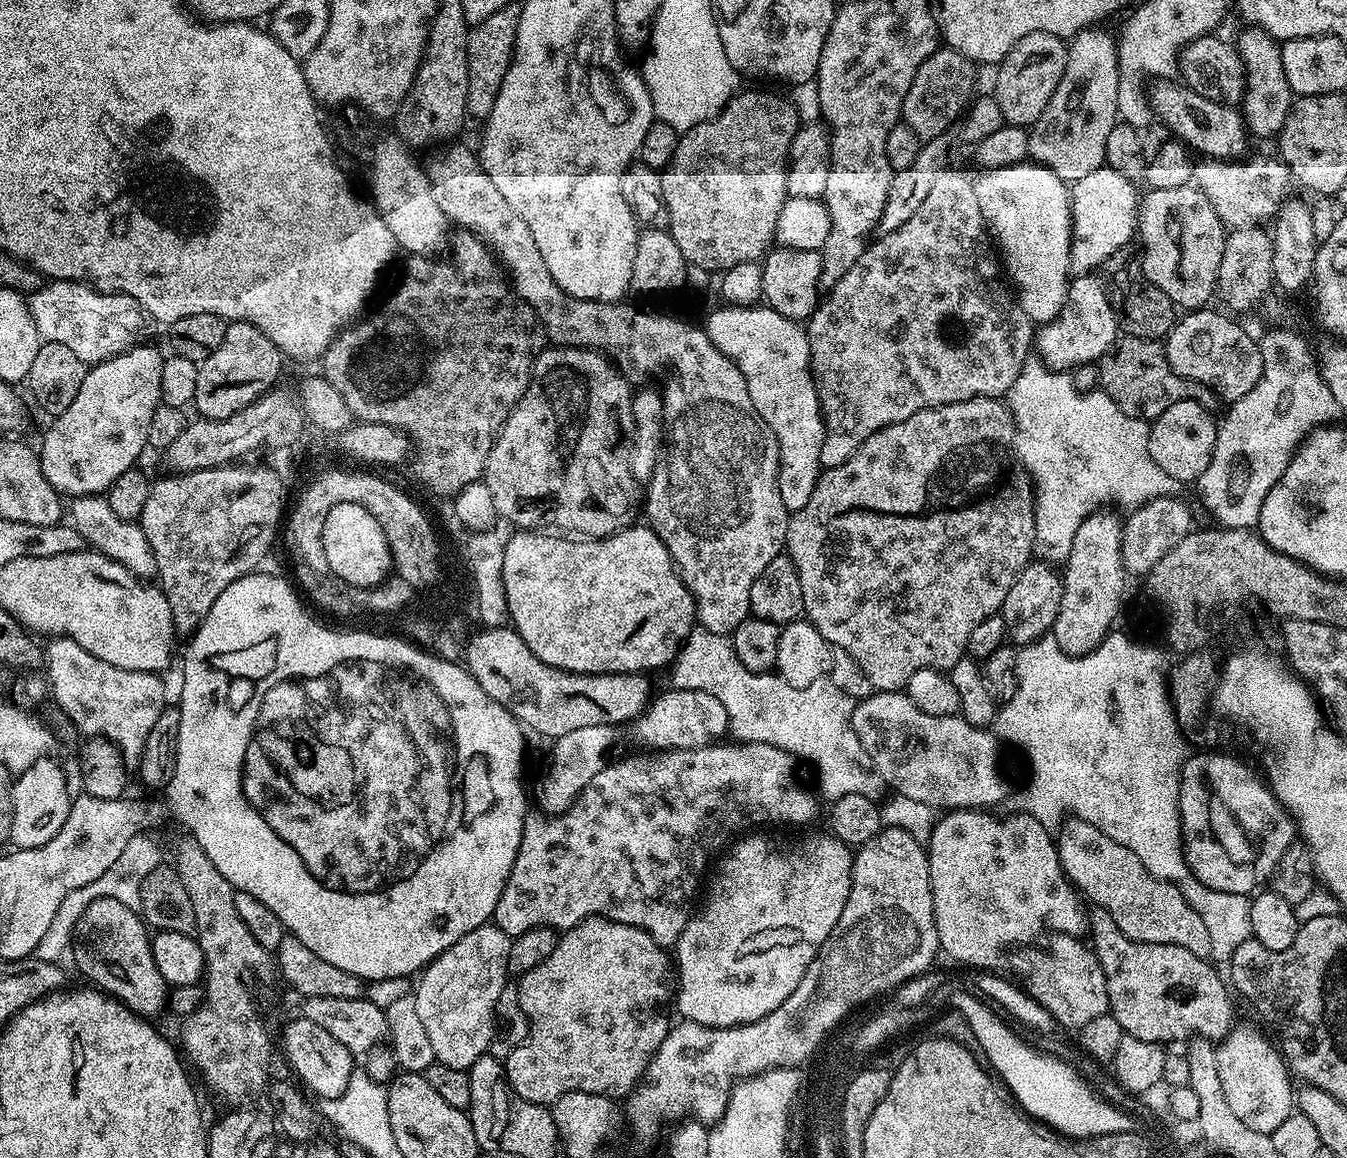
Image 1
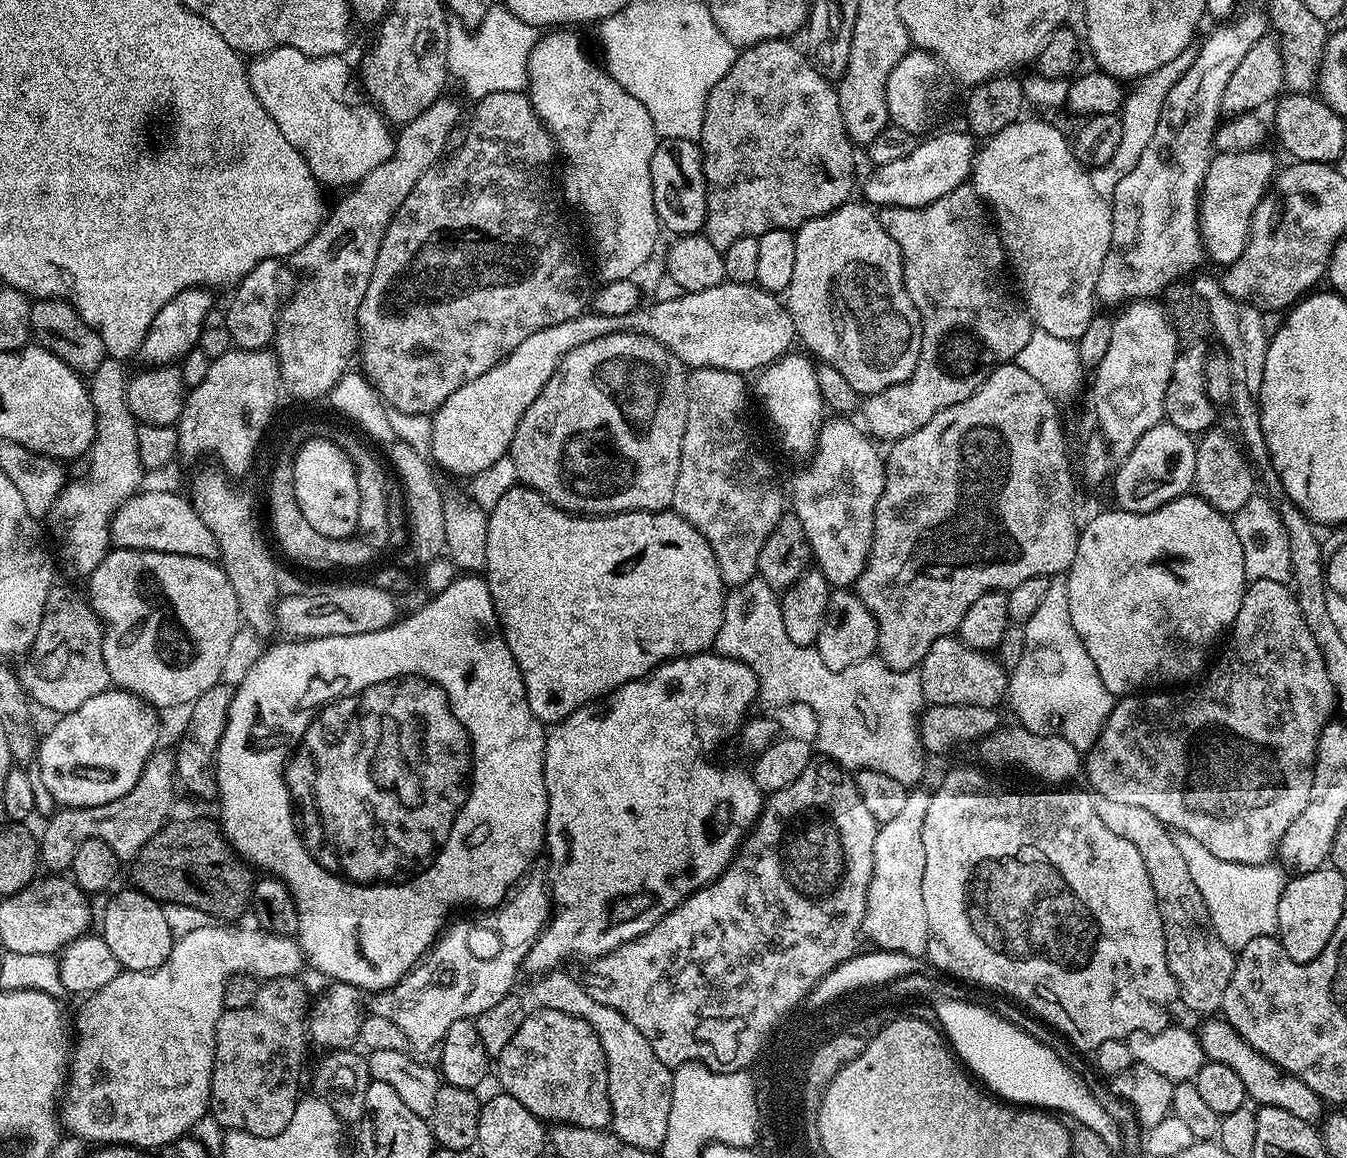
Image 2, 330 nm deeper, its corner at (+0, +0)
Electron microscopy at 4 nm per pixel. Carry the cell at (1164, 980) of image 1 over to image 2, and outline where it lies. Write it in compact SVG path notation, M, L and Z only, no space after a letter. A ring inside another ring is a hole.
M1208 1018L1205 1020L1208 1021L1201 1028L1198 1028L1200 1045L1205 1057L1214 1062L1222 1062L1222 1066L1230 1066L1230 1070L1234 1070L1238 1074L1238 1078L1242 1078L1242 1086L1249 1101L1257 1100L1255 1103L1260 1106L1278 1106L1282 1110L1290 1110L1290 1114L1305 1118L1313 1118L1312 1116L1316 1115L1319 1117L1325 1111L1325 1101L1321 1100L1318 1094L1314 1094L1314 1090L1310 1090L1310 1086L1306 1086L1295 1076L1289 1076L1281 1072L1277 1064L1255 1052L1228 1025L1227 1020L1223 1018Z

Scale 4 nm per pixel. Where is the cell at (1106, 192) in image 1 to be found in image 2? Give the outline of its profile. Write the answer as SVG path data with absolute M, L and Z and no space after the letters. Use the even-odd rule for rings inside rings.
M1267 147L1252 148L1249 152L1216 152L1204 175L1204 187L1200 190L1200 239L1207 259L1219 266L1233 264L1248 245L1248 233L1252 230L1252 215L1262 202L1264 193L1272 186L1278 171L1278 163L1267 152Z

